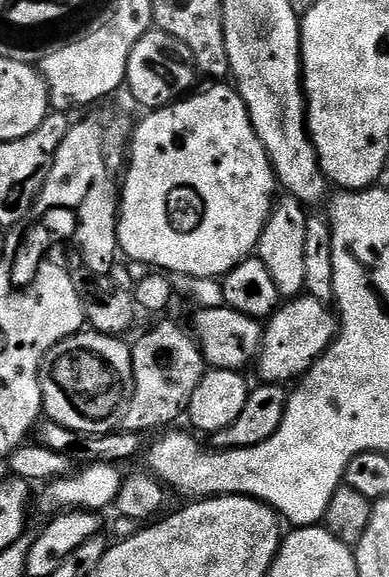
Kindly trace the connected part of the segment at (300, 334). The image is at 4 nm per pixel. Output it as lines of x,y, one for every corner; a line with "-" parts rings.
304,293
298,299
284,302
265,323
263,344
257,360
260,380
284,385
290,384
290,379
298,380
331,347
336,334
336,312
320,299

